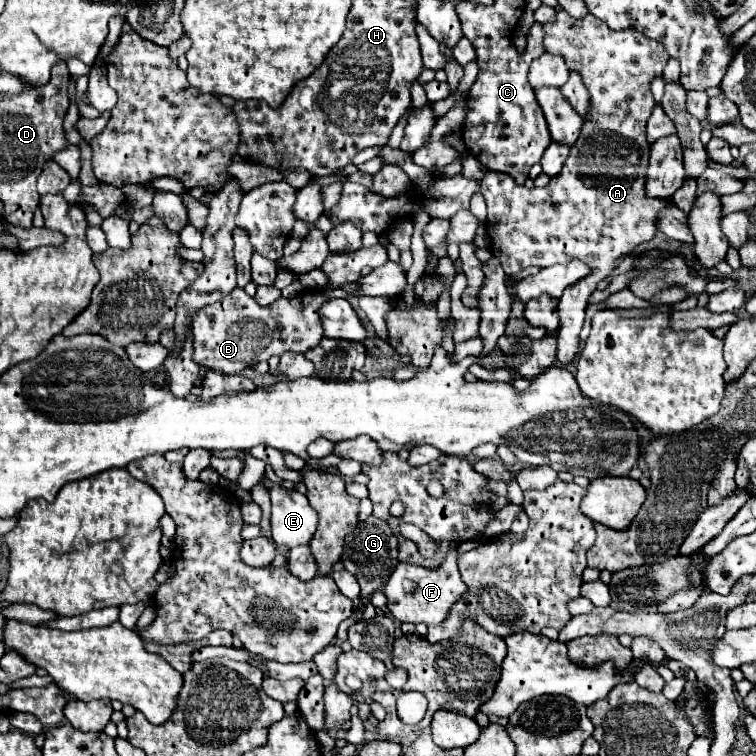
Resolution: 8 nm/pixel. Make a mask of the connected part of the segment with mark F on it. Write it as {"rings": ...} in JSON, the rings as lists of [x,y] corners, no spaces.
{"rings":[[[451,550],[447,554],[445,562],[435,570],[401,562],[393,570],[383,592],[389,600],[387,608],[389,608],[389,612],[393,614],[395,620],[411,622],[411,624],[427,624],[427,626],[443,624],[445,618],[449,616],[451,606],[467,592],[465,582],[461,580],[461,574],[457,570],[457,550]]]}

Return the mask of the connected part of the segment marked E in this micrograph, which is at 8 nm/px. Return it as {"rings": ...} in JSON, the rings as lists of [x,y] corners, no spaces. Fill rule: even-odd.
{"rings":[[[267,478],[265,486],[271,494],[271,530],[273,540],[279,546],[295,548],[309,544],[317,530],[317,512],[309,506],[307,496],[299,492],[289,492],[281,484]]]}

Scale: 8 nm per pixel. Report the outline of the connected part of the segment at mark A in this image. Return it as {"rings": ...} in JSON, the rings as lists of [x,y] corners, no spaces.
{"rings":[[[559,10],[557,20],[543,28],[545,50],[563,56],[567,68],[581,74],[593,102],[593,106],[589,106],[589,118],[583,118],[581,136],[573,144],[561,174],[553,176],[547,186],[527,190],[527,186],[517,186],[509,174],[487,170],[481,180],[481,194],[487,202],[487,234],[491,240],[491,252],[501,262],[505,274],[517,274],[529,266],[545,268],[561,262],[573,262],[573,258],[589,266],[589,278],[581,278],[577,286],[569,286],[557,304],[561,320],[561,330],[557,336],[557,360],[561,364],[569,364],[579,352],[579,332],[585,320],[587,298],[597,284],[613,272],[621,256],[633,252],[635,246],[651,240],[657,234],[657,214],[669,206],[669,198],[645,198],[645,174],[649,168],[651,150],[651,144],[645,138],[645,122],[655,106],[649,86],[661,76],[667,54],[659,42],[647,38],[645,34],[637,30],[609,30],[605,22],[593,18],[591,14],[577,20],[565,10]]]}

